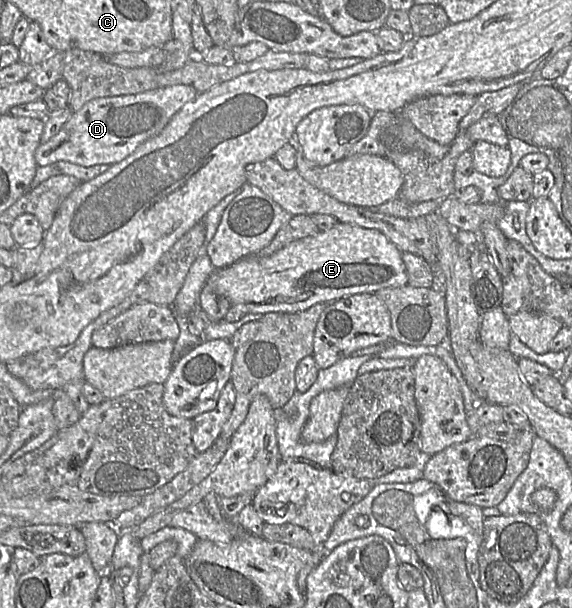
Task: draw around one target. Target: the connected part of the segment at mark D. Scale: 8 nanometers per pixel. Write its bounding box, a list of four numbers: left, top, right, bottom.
[35,85,199,167]

